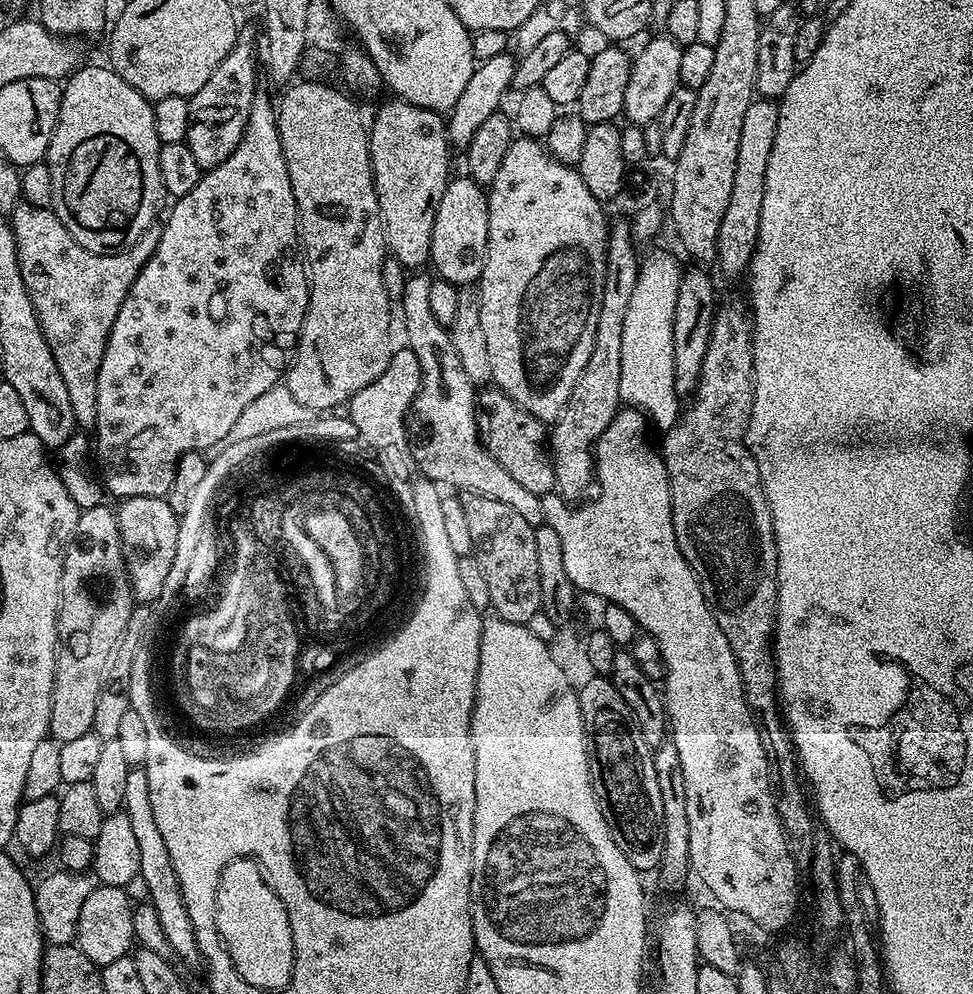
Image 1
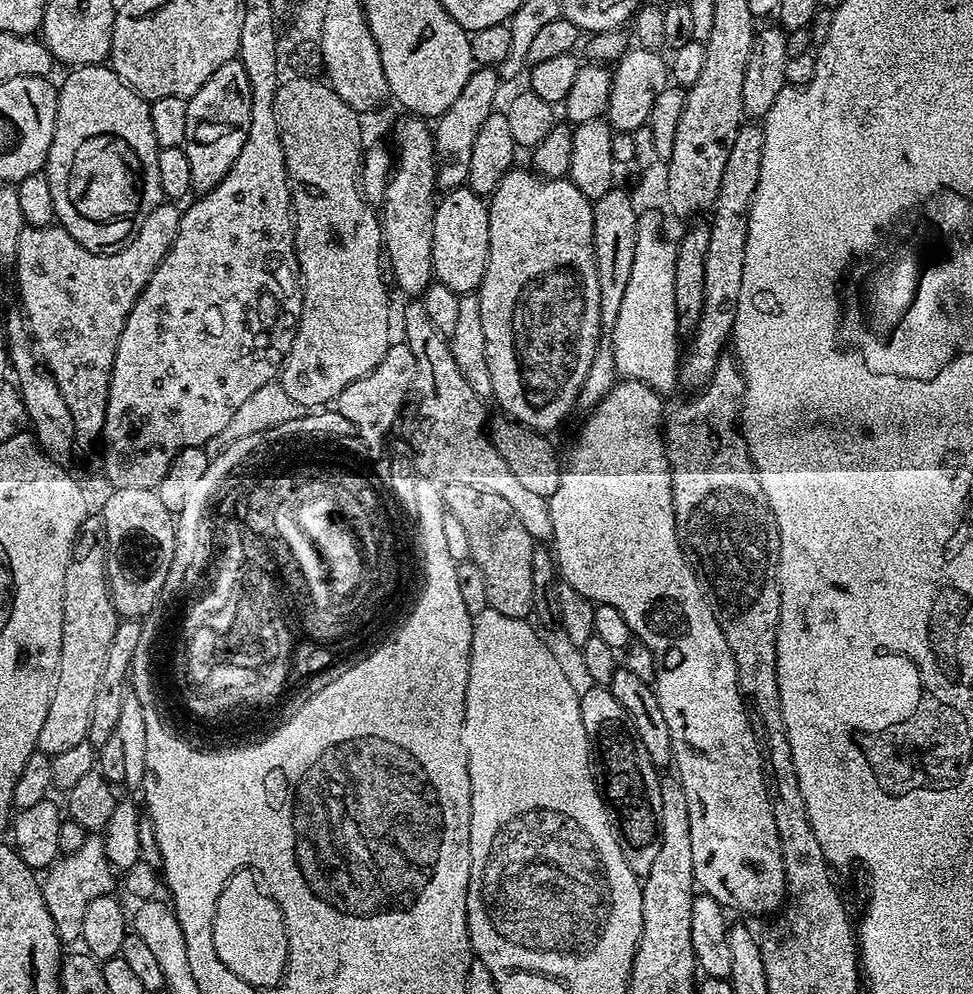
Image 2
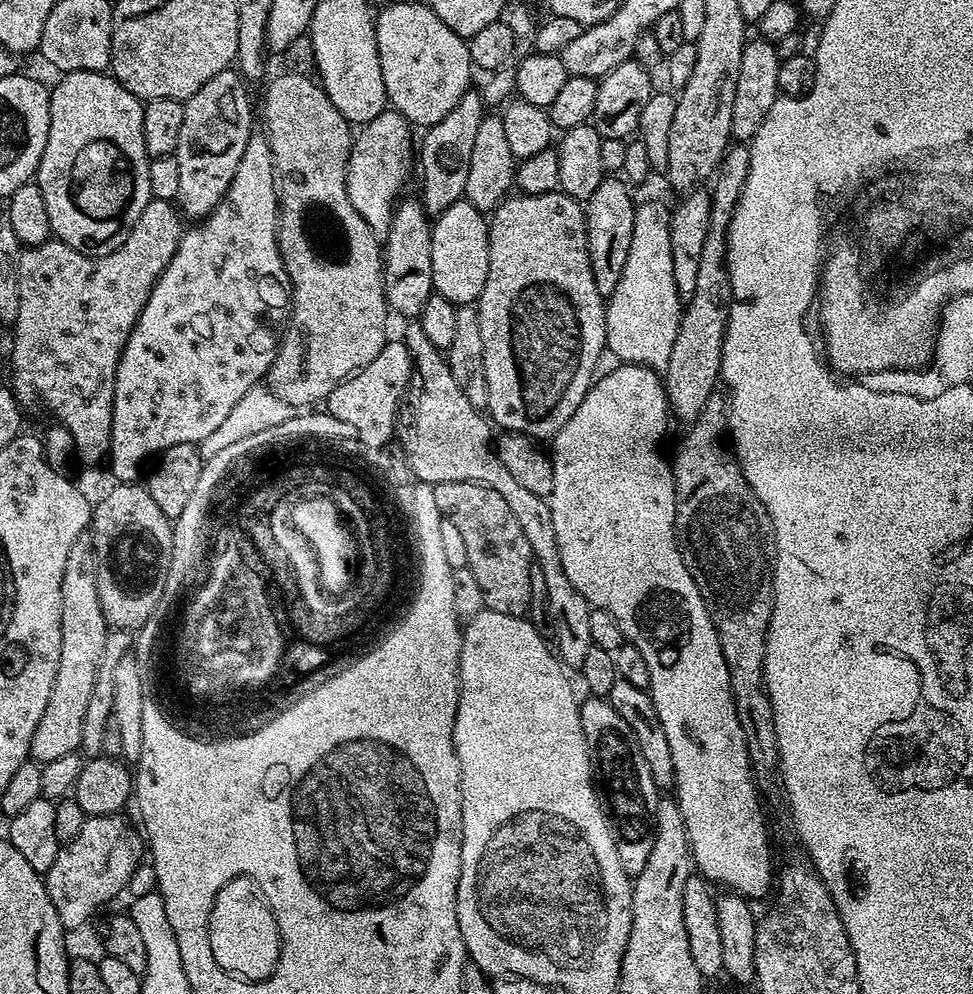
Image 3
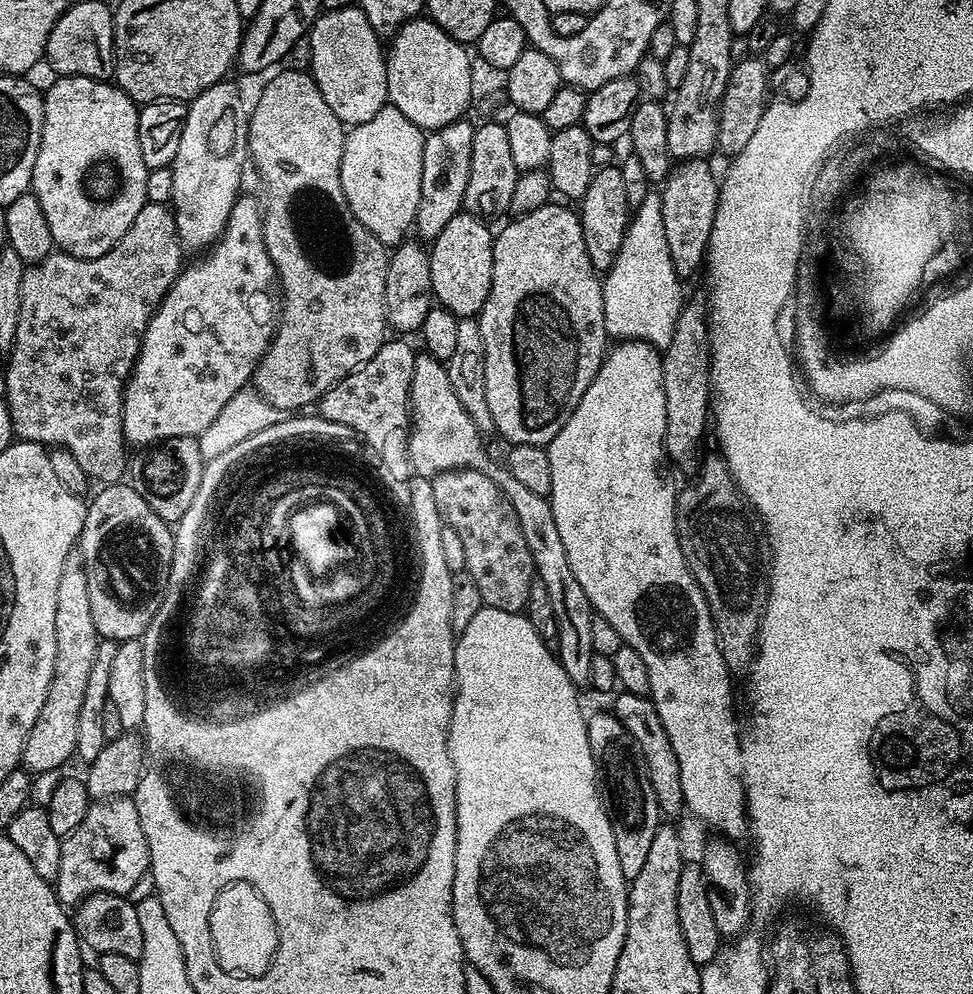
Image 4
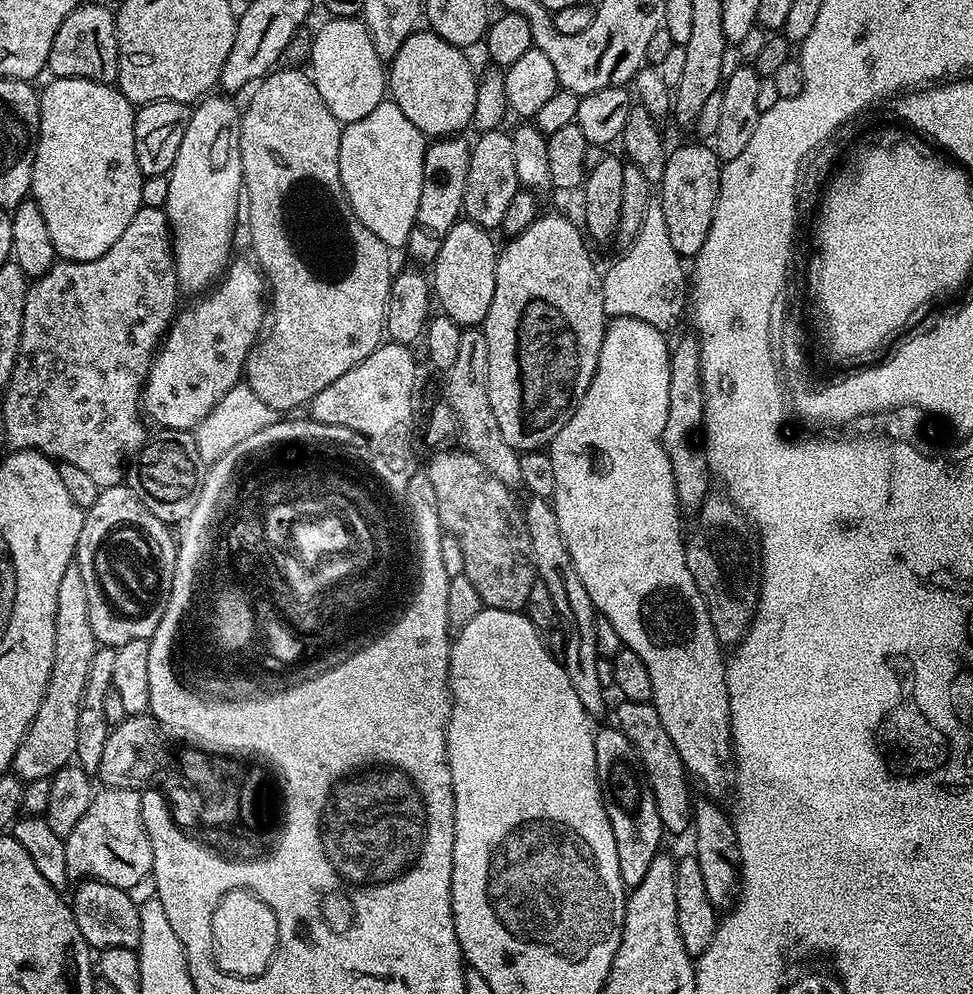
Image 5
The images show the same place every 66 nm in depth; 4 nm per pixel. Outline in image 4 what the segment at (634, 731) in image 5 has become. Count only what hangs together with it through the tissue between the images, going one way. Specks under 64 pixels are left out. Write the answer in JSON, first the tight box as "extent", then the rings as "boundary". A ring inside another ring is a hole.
{"extent":[610,693,685,817],"boundary":[[[619,693],[620,697],[610,705],[611,711],[630,730],[640,747],[644,765],[650,778],[650,786],[654,786],[654,798],[658,798],[658,806],[665,817],[676,816],[685,811],[682,794],[682,773],[678,771],[678,758],[674,758],[674,746],[670,746],[670,738],[666,738],[666,726],[662,726],[662,718],[658,718],[658,710],[648,696]]]}

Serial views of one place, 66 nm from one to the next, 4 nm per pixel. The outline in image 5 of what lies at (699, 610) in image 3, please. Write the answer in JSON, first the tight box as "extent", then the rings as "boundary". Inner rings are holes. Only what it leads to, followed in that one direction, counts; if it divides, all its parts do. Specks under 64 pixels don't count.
{"extent":[546,317,734,798],"boundary":[[[615,317],[605,327],[604,337],[602,338],[602,350],[598,354],[598,366],[596,367],[596,373],[594,378],[590,382],[590,386],[586,390],[586,394],[582,394],[582,398],[576,401],[576,408],[572,411],[572,416],[566,422],[566,426],[562,426],[562,430],[558,430],[556,437],[552,439],[552,443],[547,445],[546,451],[550,462],[554,462],[554,494],[550,498],[550,503],[555,508],[558,514],[558,530],[562,530],[562,538],[566,542],[566,550],[570,550],[570,558],[574,562],[574,570],[578,570],[578,578],[582,578],[582,586],[586,586],[586,594],[590,594],[590,602],[596,608],[597,613],[608,619],[610,626],[614,626],[614,630],[618,630],[618,638],[621,645],[630,650],[634,650],[634,654],[638,654],[638,658],[642,658],[642,662],[646,666],[646,671],[650,673],[650,686],[652,687],[651,704],[658,710],[658,718],[662,718],[662,726],[666,726],[666,734],[670,734],[670,742],[674,742],[675,748],[678,749],[678,758],[682,758],[684,768],[689,774],[689,777],[693,781],[696,780],[705,788],[707,795],[712,798],[720,798],[720,795],[724,791],[729,791],[730,788],[730,768],[724,763],[733,759],[734,753],[732,750],[732,727],[730,726],[730,702],[728,701],[728,691],[726,690],[726,674],[724,673],[724,666],[726,663],[725,653],[722,651],[722,645],[719,638],[716,636],[714,626],[710,622],[710,614],[706,610],[706,602],[704,601],[704,595],[698,590],[698,586],[694,582],[694,574],[690,574],[690,566],[686,562],[686,554],[684,553],[685,537],[682,535],[682,528],[680,532],[680,515],[682,515],[682,509],[676,502],[676,491],[674,490],[674,474],[670,470],[670,458],[666,454],[666,450],[660,445],[660,439],[662,438],[662,430],[666,426],[666,410],[670,407],[670,362],[672,361],[672,354],[670,351],[670,340],[668,344],[668,336],[663,331],[656,329],[648,322],[640,321],[634,317]]]}

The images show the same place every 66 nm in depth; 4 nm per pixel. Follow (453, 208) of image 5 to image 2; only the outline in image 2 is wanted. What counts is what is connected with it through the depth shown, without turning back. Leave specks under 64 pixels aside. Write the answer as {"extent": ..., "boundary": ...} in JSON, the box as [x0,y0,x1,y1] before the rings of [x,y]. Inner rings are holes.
{"extent":[434,67,502,190],"boundary":[[[477,67],[470,74],[470,82],[462,86],[462,94],[435,121],[434,154],[436,155],[436,187],[440,190],[463,188],[468,183],[470,174],[470,158],[474,151],[474,141],[482,122],[490,118],[490,114],[497,107],[496,95],[500,92],[502,81],[496,68]]]}

